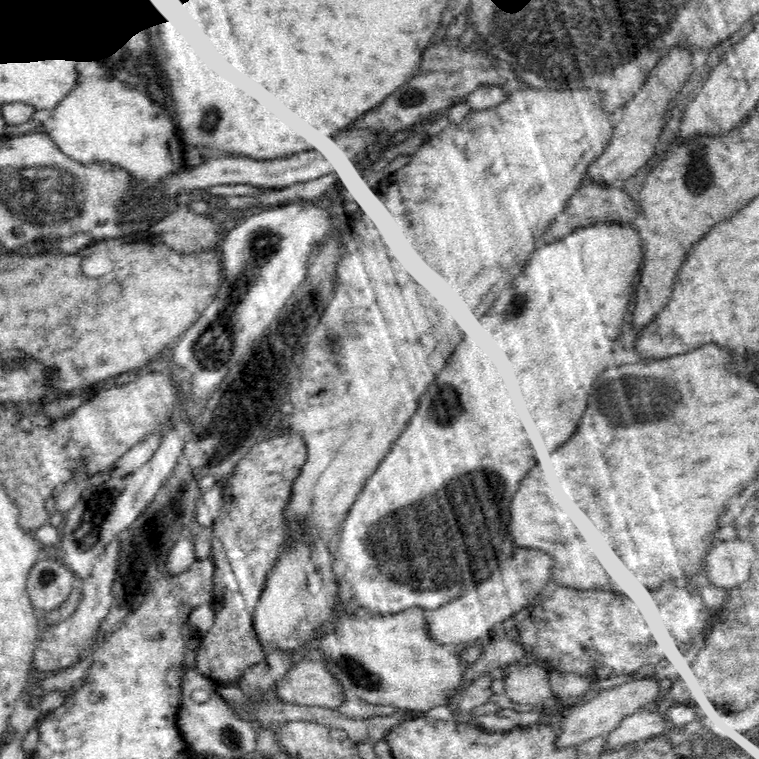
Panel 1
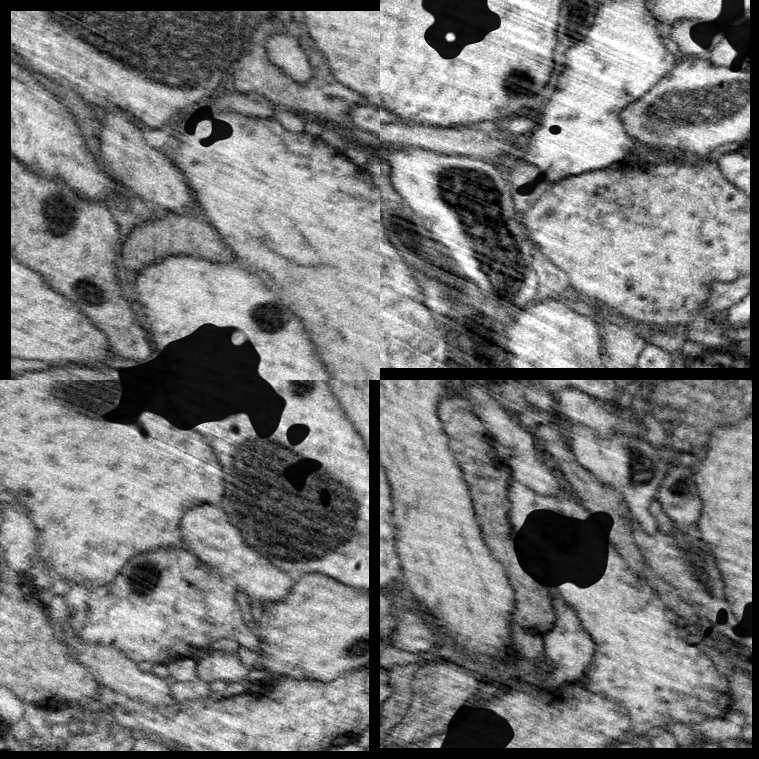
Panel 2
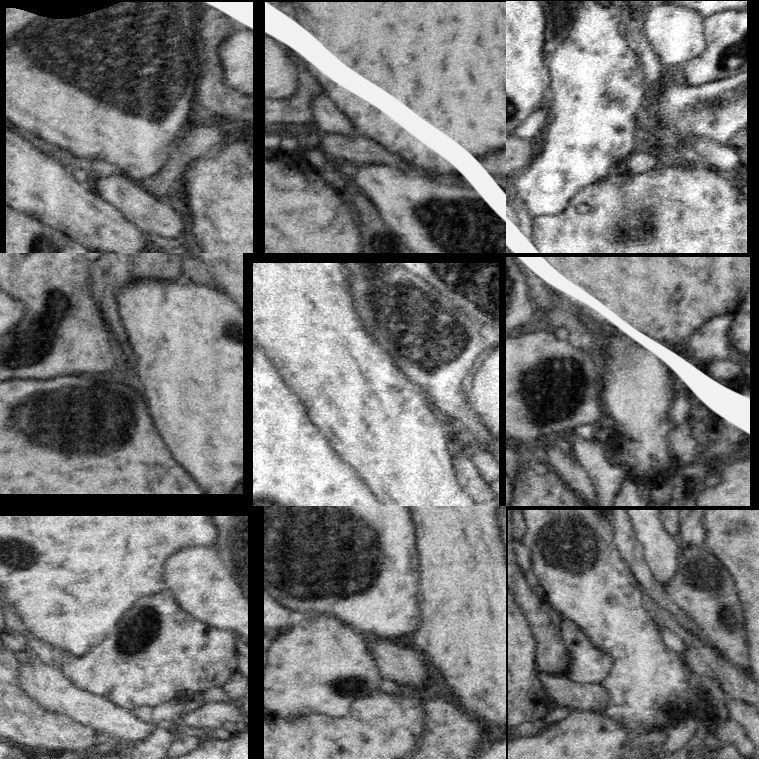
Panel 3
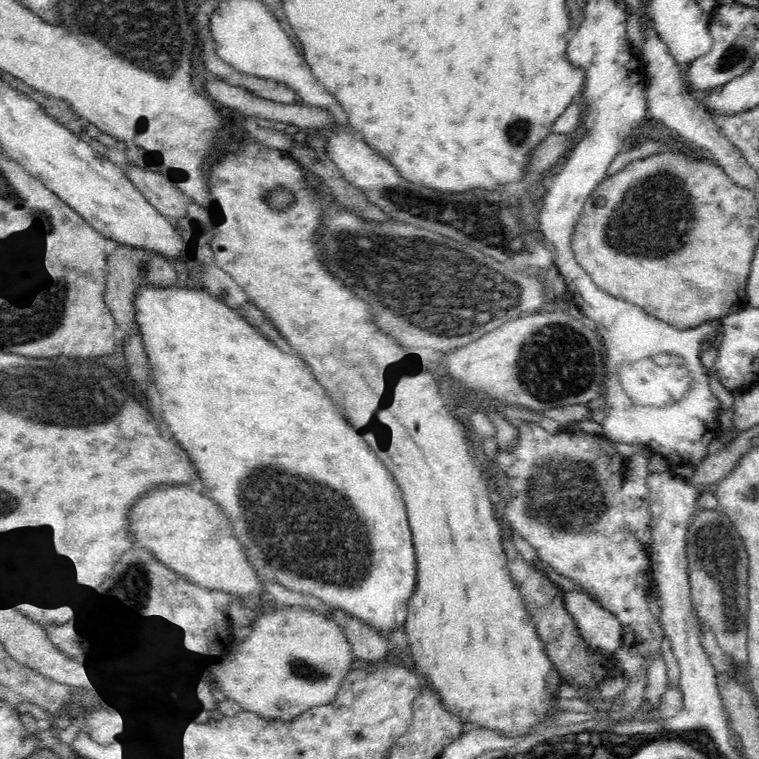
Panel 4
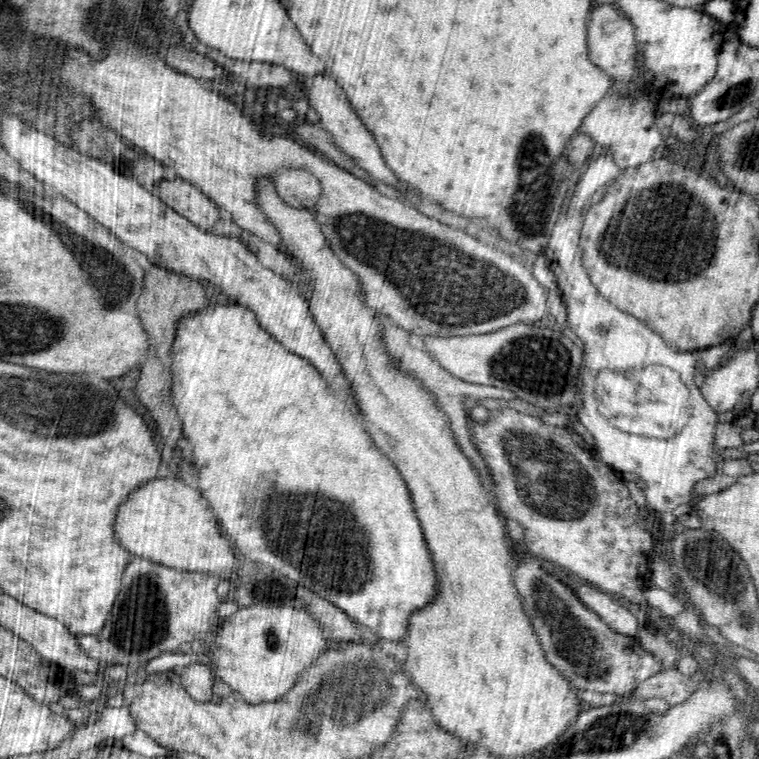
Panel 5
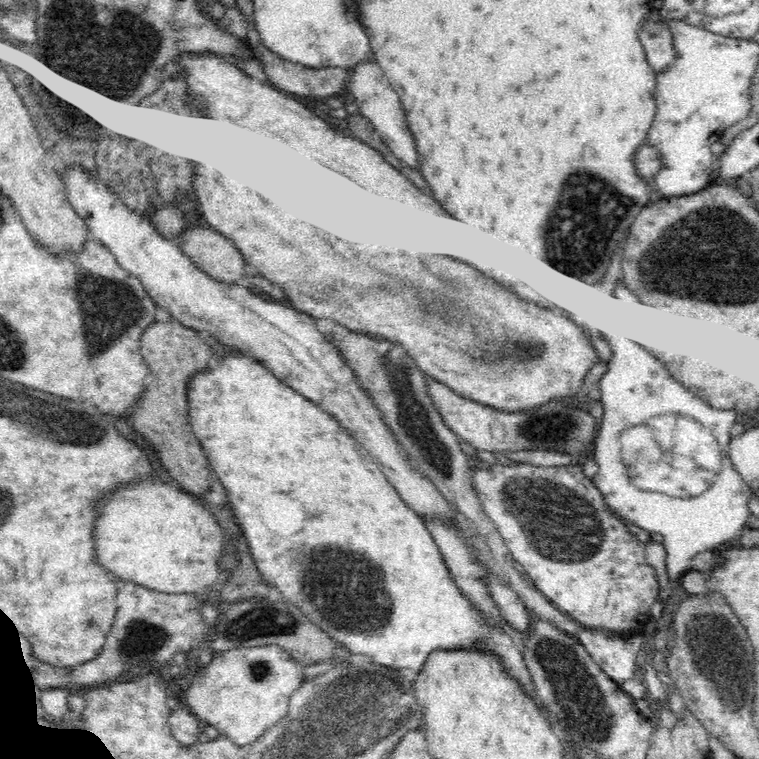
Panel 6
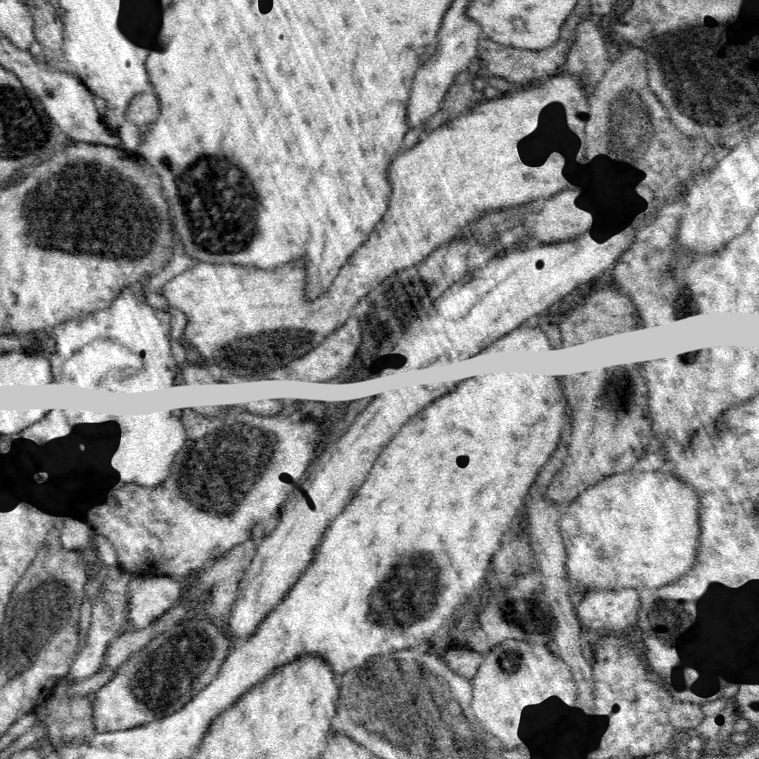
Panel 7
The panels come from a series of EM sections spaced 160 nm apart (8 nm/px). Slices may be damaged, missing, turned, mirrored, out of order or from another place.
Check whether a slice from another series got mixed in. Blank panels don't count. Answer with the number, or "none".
none

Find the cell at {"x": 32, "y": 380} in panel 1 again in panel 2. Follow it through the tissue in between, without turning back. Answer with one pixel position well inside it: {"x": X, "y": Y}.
{"x": 724, "y": 295}

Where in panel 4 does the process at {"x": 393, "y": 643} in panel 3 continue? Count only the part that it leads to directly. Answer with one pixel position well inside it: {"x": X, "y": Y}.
{"x": 367, "y": 643}

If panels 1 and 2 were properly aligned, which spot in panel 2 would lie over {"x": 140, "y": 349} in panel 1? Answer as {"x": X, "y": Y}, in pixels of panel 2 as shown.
{"x": 575, "y": 275}

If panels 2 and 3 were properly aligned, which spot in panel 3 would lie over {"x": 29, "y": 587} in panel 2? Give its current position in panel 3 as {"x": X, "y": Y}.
{"x": 28, "y": 640}

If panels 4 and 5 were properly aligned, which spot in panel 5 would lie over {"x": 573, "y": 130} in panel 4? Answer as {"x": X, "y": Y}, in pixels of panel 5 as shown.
{"x": 582, "y": 138}

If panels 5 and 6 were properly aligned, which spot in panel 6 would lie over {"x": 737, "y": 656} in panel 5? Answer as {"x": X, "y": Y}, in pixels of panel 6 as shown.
{"x": 718, "y": 735}

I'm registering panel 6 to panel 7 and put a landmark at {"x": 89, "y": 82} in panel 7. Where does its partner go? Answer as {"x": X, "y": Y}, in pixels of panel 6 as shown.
{"x": 720, "y": 135}

